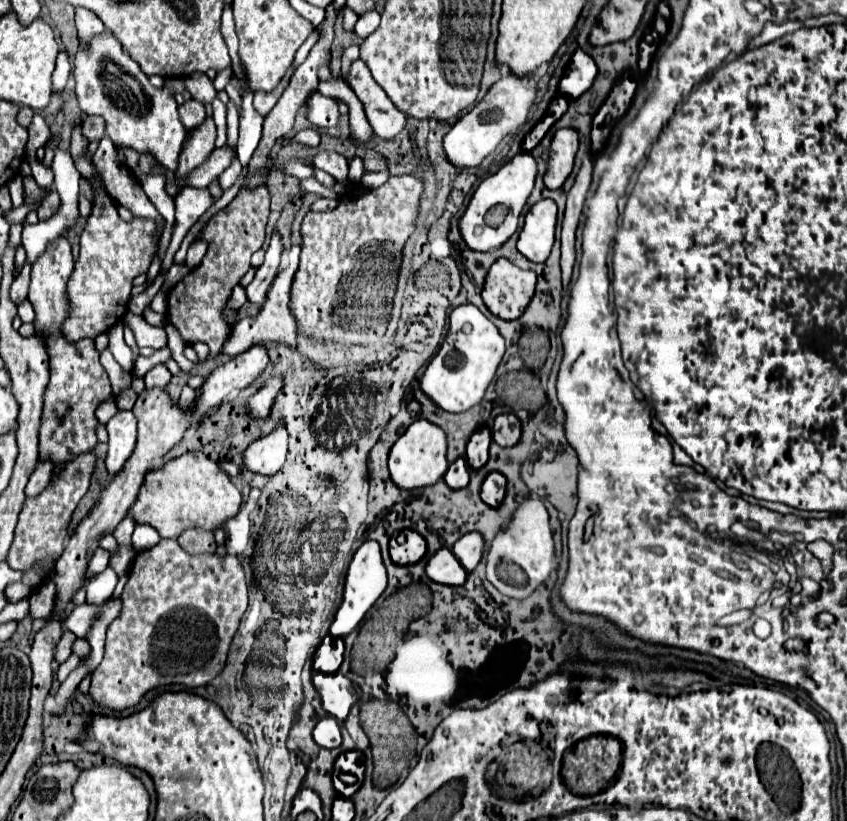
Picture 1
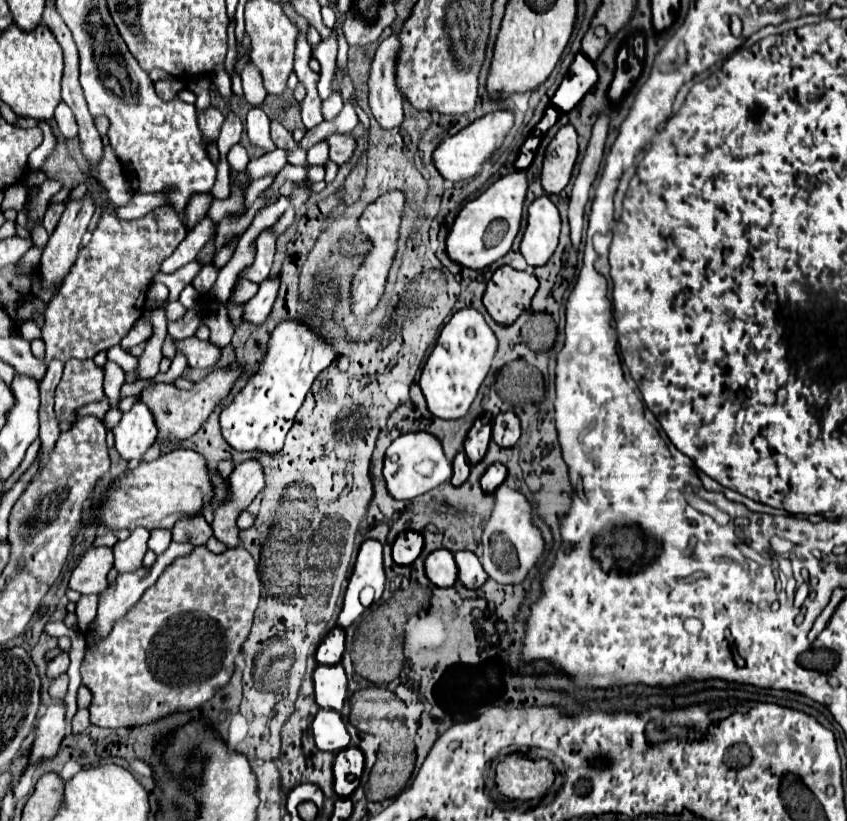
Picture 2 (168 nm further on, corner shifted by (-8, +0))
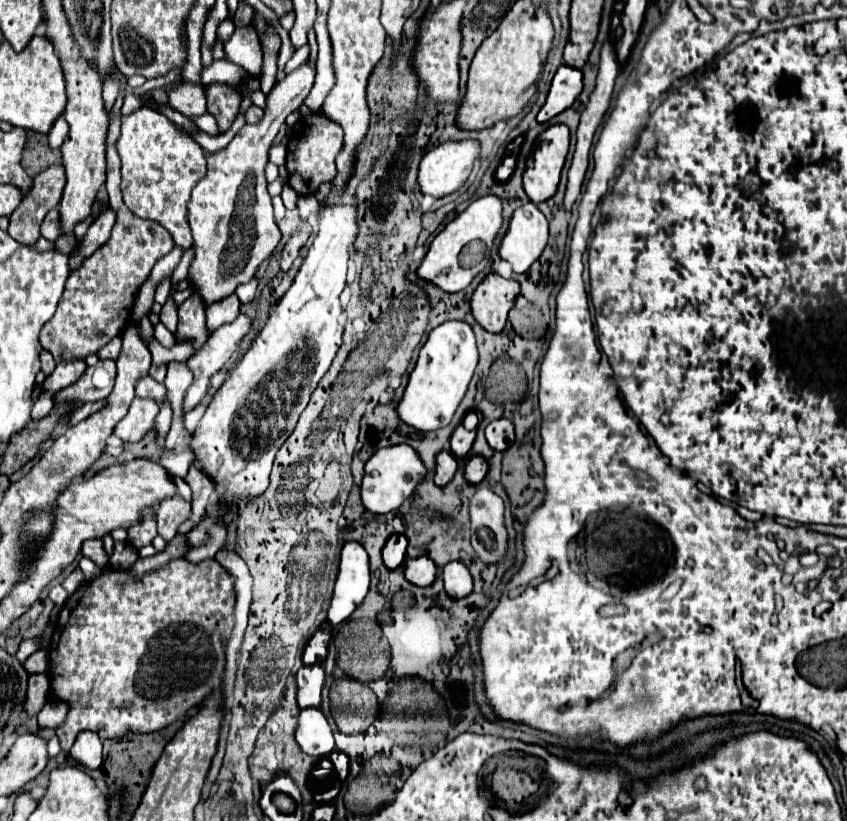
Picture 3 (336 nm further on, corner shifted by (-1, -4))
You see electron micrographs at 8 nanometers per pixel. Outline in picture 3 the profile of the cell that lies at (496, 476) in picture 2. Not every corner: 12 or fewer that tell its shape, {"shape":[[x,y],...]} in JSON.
{"shape":[[470,456],[464,464],[464,478],[478,484],[488,472],[482,456]]}

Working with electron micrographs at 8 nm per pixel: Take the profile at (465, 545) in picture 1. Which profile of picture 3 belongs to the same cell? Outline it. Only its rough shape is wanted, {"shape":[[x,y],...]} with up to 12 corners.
{"shape":[[462,562],[442,570],[444,592],[454,600],[472,592],[474,582]]}

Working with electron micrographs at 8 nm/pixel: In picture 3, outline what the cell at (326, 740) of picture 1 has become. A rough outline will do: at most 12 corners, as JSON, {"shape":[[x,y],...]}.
{"shape":[[320,708],[300,712],[294,738],[302,752],[322,758],[334,750]]}

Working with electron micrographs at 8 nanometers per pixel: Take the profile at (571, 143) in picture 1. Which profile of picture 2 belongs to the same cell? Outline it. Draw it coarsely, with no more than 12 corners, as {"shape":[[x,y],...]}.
{"shape":[[567,124],[545,152],[541,184],[547,194],[567,186],[577,132]]}

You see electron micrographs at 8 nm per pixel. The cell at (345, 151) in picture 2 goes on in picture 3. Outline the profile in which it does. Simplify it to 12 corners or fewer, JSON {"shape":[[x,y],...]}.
{"shape":[[324,114],[292,128],[286,170],[298,196],[334,180],[342,128]]}

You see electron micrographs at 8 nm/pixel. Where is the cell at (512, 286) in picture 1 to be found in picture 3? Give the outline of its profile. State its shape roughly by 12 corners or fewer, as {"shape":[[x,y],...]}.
{"shape":[[488,274],[472,294],[472,316],[502,332],[520,294],[516,280]]}

